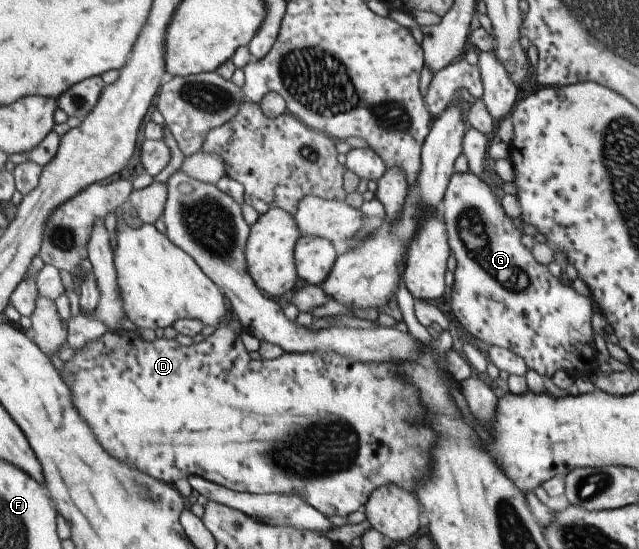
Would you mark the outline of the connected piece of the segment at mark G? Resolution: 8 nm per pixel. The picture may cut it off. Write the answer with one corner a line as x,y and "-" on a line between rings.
470,171
463,173
452,173
449,176
443,197
440,202
440,212
444,219
445,229
447,232
447,243
449,246
449,252
454,254
456,261
456,267
453,271
453,285
451,287
450,296
450,316
456,318
458,324
474,338
478,338
484,342
484,344
490,344
494,346
499,346
518,356
521,356
526,363
526,366
533,371
536,371
540,376
552,376
556,370
563,370
570,377
574,378
576,376
587,376
595,368
595,348
592,337
592,328
590,327
590,316
592,316
592,308
590,307
589,297
584,297
576,294
572,289
569,282
565,281
563,278
555,278
550,274
546,266
538,264
534,261
530,253
530,249
524,248
520,244
520,236
522,232
520,229
516,228
503,211
501,204
498,204
498,200
492,195
490,188
480,181
475,174

